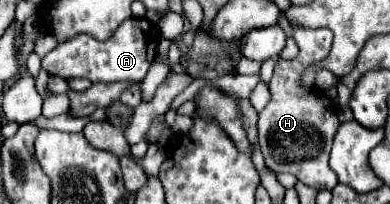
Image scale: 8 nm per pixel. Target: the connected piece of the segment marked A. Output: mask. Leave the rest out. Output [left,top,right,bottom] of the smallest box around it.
[42,18,158,82]

